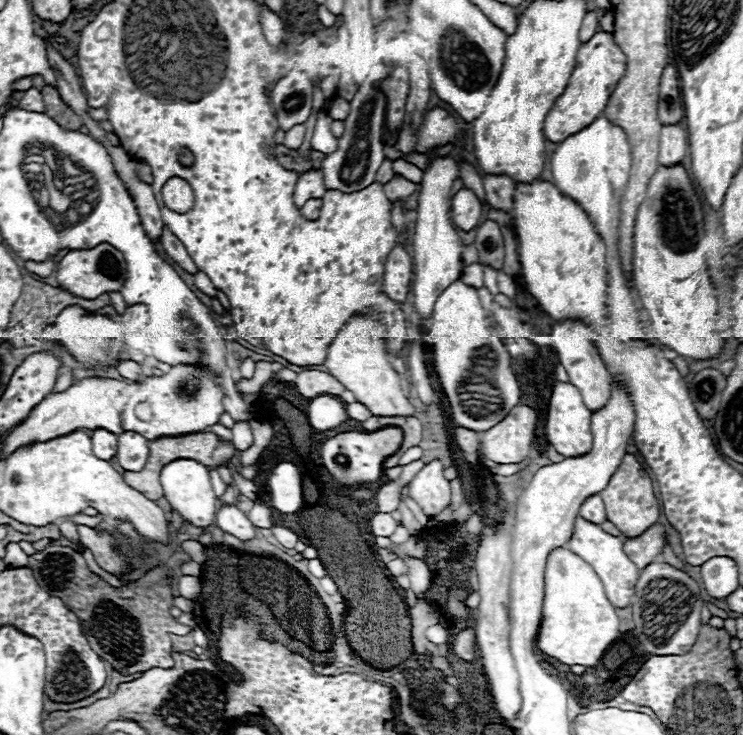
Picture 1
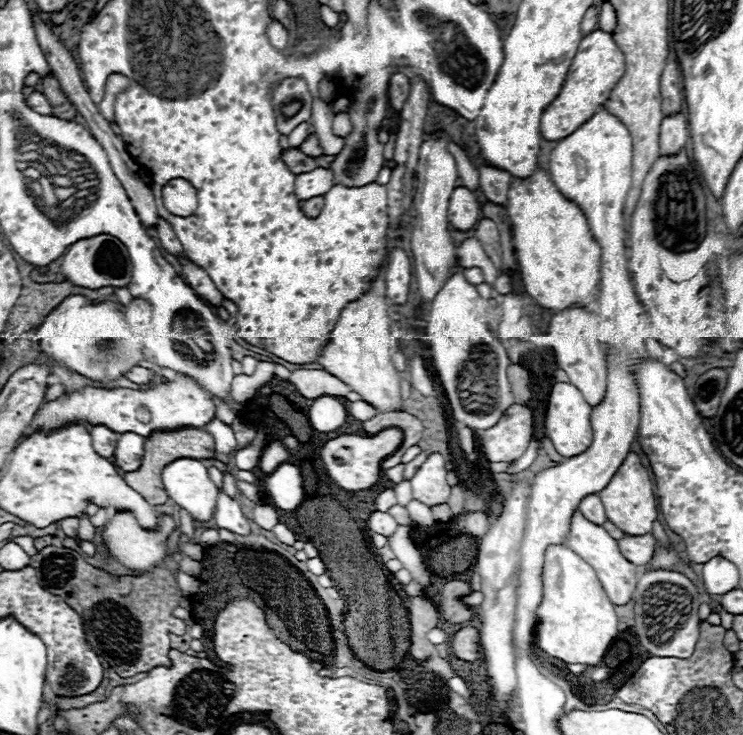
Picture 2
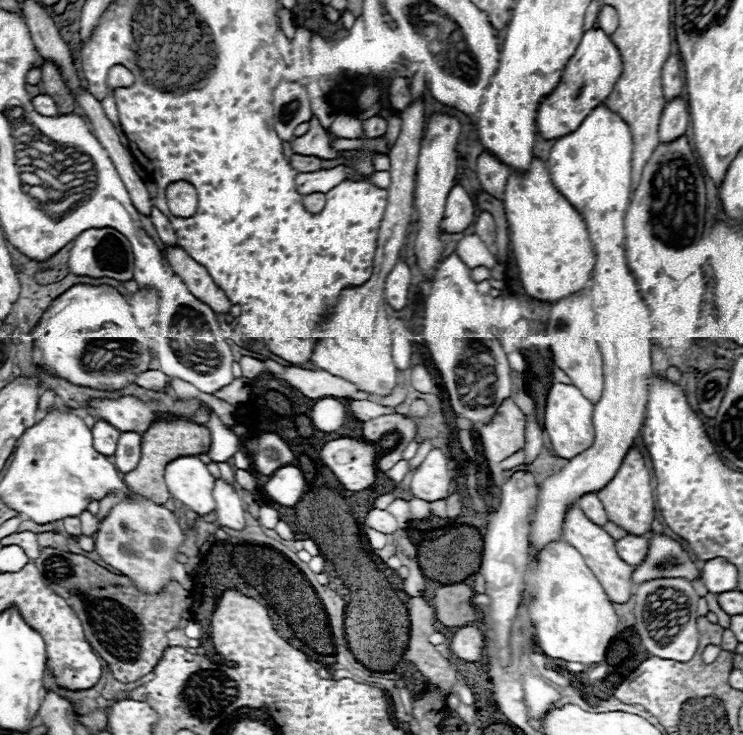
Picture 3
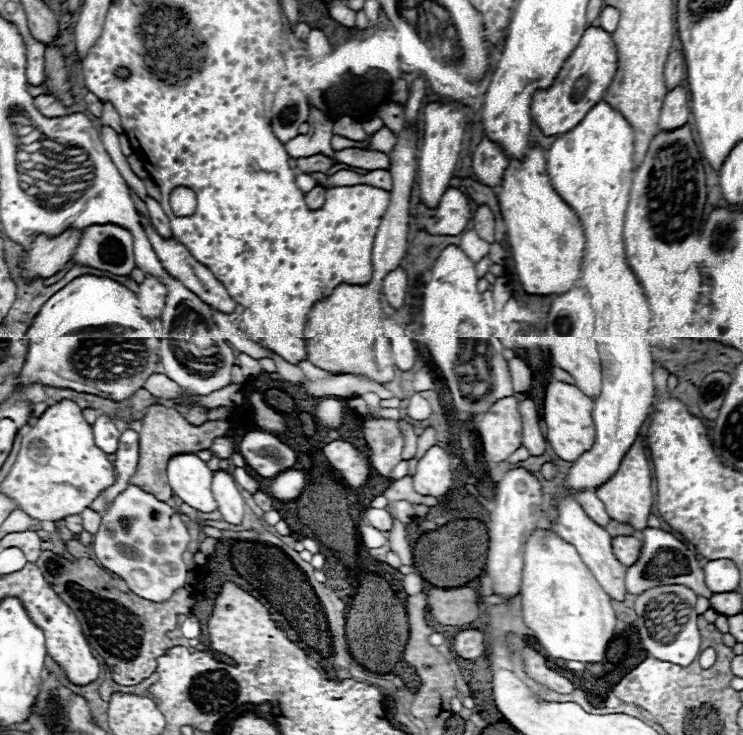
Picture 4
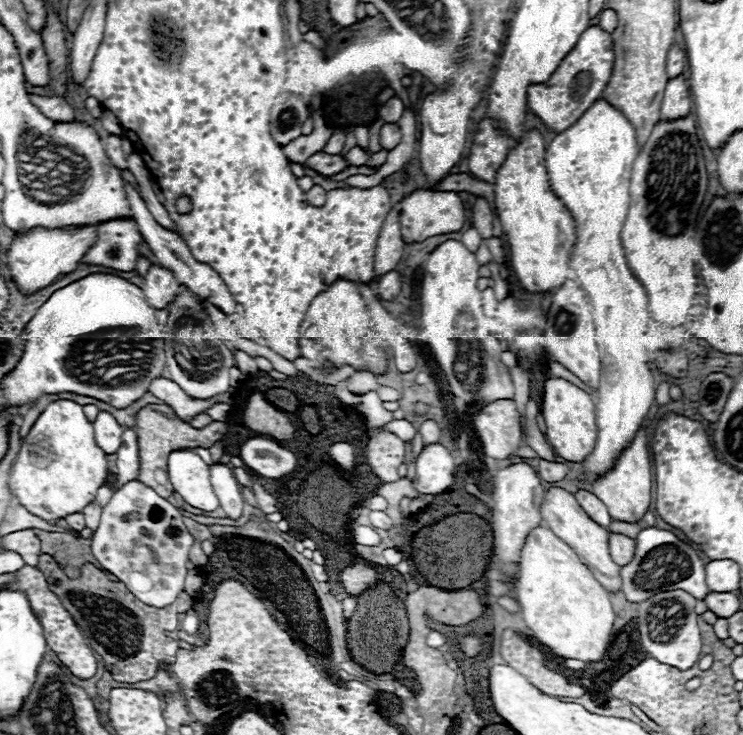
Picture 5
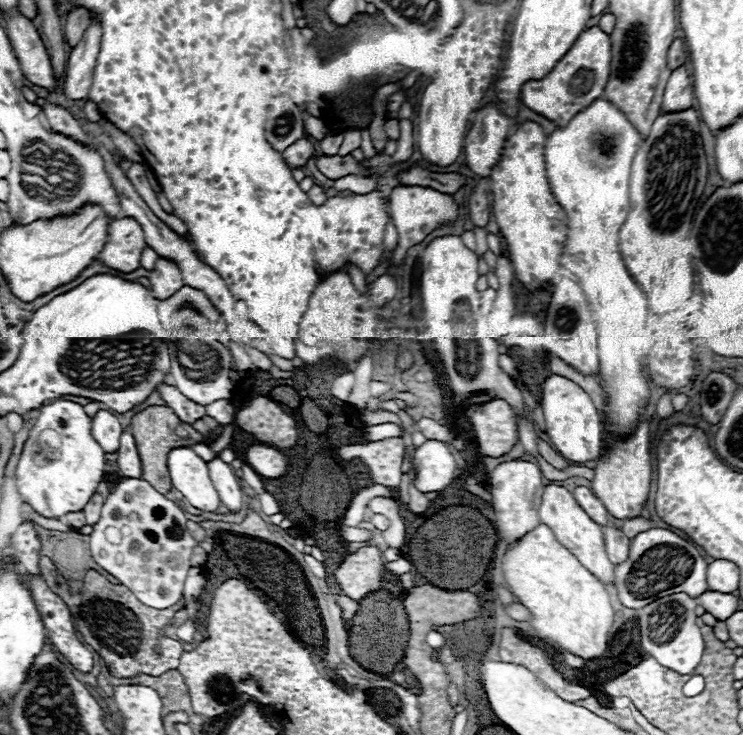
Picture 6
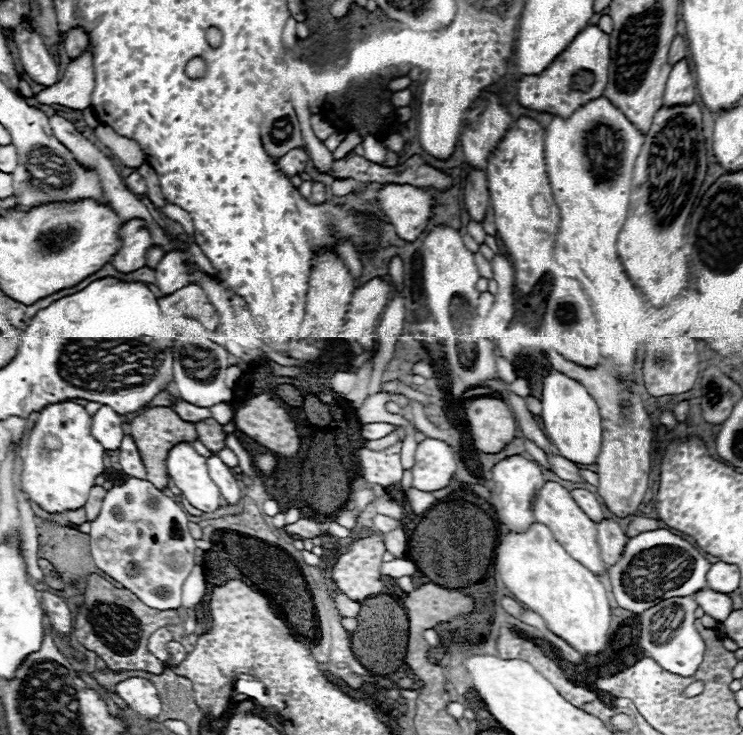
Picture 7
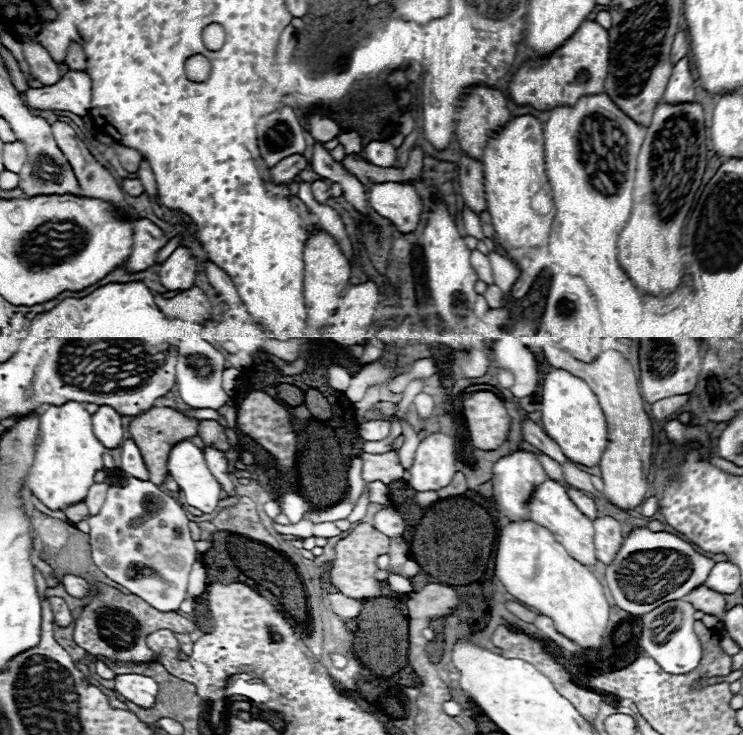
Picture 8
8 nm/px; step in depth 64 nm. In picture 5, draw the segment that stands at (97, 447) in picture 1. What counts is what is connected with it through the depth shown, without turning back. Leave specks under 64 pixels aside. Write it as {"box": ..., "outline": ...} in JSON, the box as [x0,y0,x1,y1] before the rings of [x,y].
{"box":[94,412,122,454],"outline":[[[100,412],[98,418],[94,420],[94,438],[96,444],[106,452],[114,454],[120,446],[120,436],[122,436],[122,426],[116,422],[116,418],[108,412]]]}

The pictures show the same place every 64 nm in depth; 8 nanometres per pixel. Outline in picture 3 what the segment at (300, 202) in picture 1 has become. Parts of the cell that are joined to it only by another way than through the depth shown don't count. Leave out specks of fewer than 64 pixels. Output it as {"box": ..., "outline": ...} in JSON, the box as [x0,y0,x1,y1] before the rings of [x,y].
{"box":[296,168,348,196],"outline":[[[344,168],[316,170],[316,172],[300,172],[296,176],[296,188],[302,196],[314,194],[314,192],[328,192],[334,186],[338,186],[342,180],[348,180],[348,174],[344,174]]]}

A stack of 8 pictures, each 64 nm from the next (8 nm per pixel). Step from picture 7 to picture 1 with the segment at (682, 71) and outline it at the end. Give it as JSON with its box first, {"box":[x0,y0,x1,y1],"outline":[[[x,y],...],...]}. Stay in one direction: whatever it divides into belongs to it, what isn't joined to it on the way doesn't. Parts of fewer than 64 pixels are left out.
{"box":[658,126,688,166],"outline":[[[664,126],[660,132],[660,152],[658,164],[660,166],[674,166],[680,164],[688,150],[688,134],[684,126]]]}

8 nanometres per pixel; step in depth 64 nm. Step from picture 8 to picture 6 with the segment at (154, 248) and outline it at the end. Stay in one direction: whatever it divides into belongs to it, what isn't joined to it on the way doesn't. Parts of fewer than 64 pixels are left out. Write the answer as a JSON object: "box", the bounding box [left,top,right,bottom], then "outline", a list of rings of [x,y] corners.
{"box":[98,218,144,272],"outline":[[[134,218],[112,220],[108,226],[108,240],[98,254],[98,262],[120,272],[132,272],[140,268],[140,254],[144,248],[144,232]]]}

